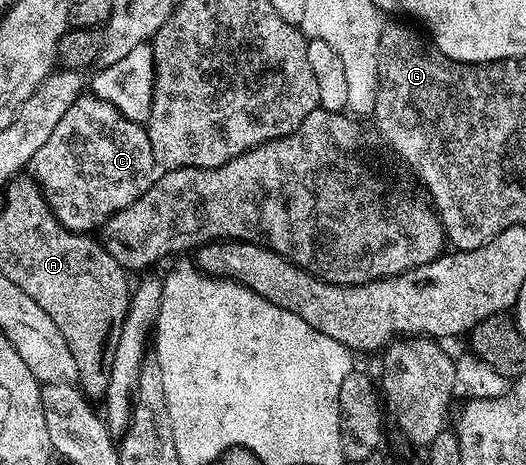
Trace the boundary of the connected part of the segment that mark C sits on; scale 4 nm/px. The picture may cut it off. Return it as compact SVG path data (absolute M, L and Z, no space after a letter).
M97 95L78 96L62 115L62 119L58 119L58 125L54 127L46 143L32 157L30 173L62 227L75 233L87 234L90 231L88 229L99 226L117 209L133 205L148 190L153 176L154 158L147 128L136 121L139 120L129 119L113 102Z

